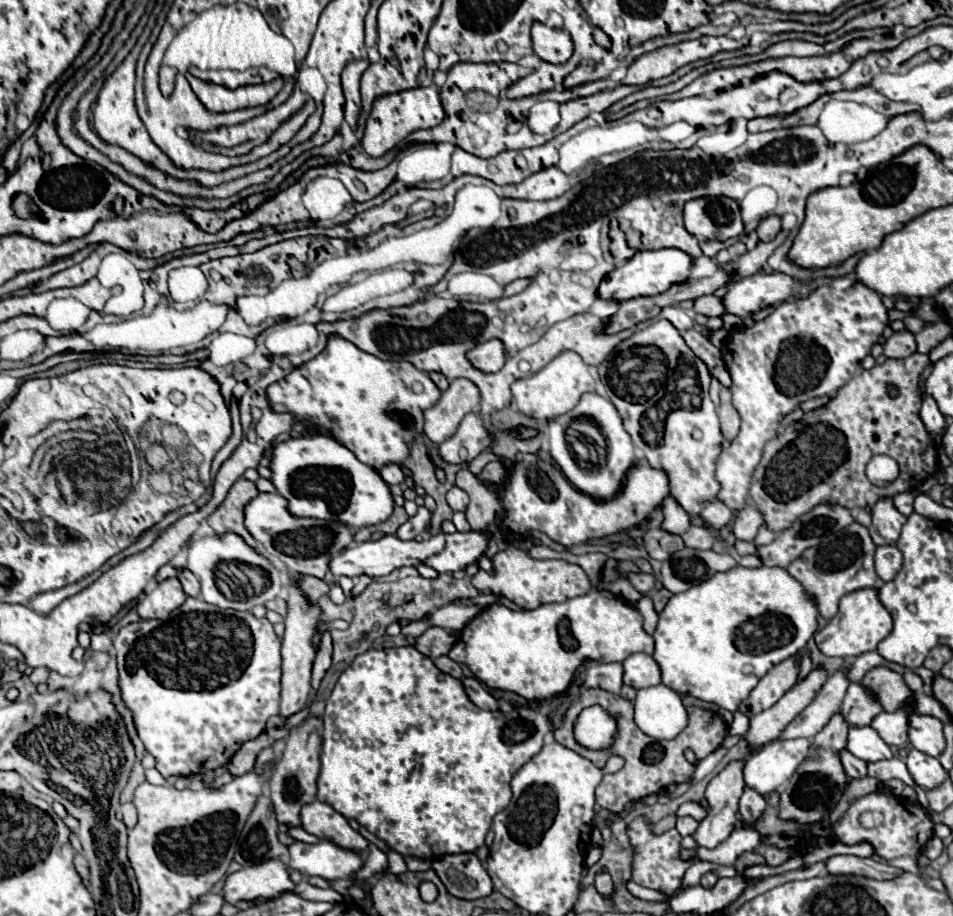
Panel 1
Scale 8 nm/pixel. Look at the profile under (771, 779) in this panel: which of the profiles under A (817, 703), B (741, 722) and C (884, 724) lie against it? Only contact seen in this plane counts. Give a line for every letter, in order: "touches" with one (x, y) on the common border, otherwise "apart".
A: touches (794, 738)
B: apart
C: apart

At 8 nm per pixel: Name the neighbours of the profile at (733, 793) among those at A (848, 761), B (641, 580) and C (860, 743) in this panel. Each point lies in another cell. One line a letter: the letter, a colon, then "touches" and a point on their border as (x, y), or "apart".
A: apart
B: apart
C: apart

